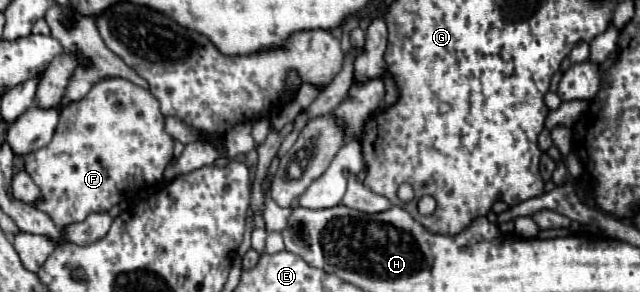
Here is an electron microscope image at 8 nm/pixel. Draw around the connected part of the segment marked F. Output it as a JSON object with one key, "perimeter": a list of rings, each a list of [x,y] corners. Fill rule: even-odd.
{"perimeter":[[[104,78],[96,82],[84,98],[62,106],[54,138],[48,146],[26,154],[24,168],[42,194],[36,208],[50,214],[50,218],[64,228],[84,222],[94,212],[108,212],[120,200],[158,184],[172,160],[172,148],[174,138],[164,130],[164,116],[158,100],[148,90],[134,86],[124,78]]]}

